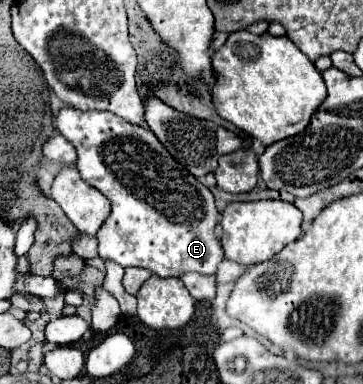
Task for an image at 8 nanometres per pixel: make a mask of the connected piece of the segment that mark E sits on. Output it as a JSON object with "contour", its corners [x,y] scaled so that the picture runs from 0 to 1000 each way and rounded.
{"contour":[[[174,276],[152,302],[152,339],[185,370],[201,375],[212,396],[207,438],[218,443],[223,464],[256,490],[267,490],[306,526],[306,557],[267,609],[273,667],[284,677],[306,672],[339,698],[355,693],[405,698],[449,724],[499,719],[510,708],[548,708],[548,714],[598,708],[598,688],[609,682],[614,656],[592,615],[603,552],[592,542],[587,505],[515,438],[482,422],[482,411],[444,380],[444,370],[410,333],[339,318],[339,307],[306,292],[262,292],[262,286],[229,292],[212,281]]]}

